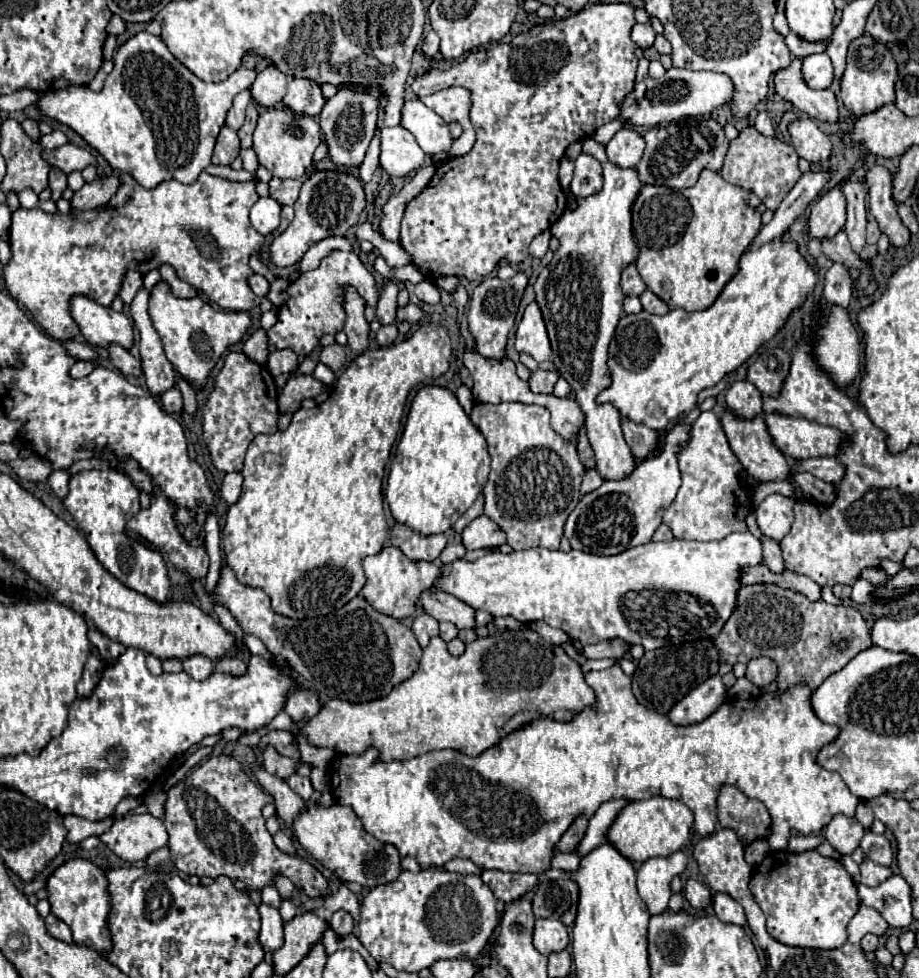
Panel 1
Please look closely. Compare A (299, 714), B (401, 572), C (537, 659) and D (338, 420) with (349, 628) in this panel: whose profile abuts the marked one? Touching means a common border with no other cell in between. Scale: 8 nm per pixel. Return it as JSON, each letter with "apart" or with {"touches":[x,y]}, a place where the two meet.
{"A":{"touches":[317,691]},"B":{"touches":[379,610]},"C":{"touches":[383,696]},"D":{"touches":[270,599]}}

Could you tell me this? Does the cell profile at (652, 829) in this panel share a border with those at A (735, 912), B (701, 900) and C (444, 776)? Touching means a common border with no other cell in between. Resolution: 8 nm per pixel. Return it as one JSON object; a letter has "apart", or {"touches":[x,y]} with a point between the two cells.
{"A":"apart","B":"apart","C":{"touches":[671,798]}}

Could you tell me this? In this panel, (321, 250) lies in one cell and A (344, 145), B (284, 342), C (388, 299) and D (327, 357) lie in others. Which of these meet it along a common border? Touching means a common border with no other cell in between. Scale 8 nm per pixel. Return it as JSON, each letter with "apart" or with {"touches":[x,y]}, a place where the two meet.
{"A":"apart","B":{"touches":[327,255]},"C":"apart","D":"apart"}

